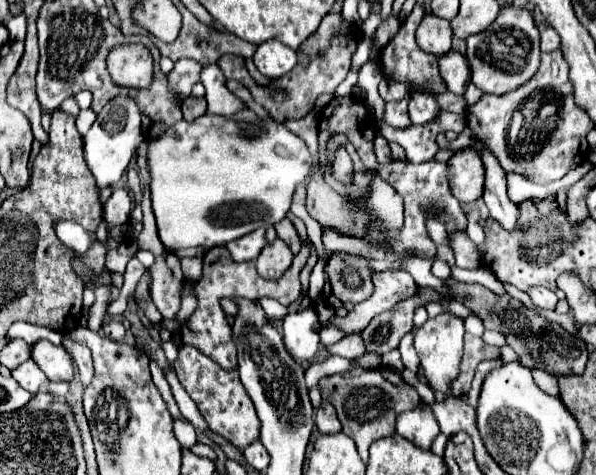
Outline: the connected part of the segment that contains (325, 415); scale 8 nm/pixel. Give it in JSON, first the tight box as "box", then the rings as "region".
{"box":[315,402,341,434],"region":[[[321,402],[315,422],[317,422],[317,428],[319,428],[321,434],[337,434],[341,430],[341,424],[339,424],[339,418],[335,414],[335,408],[329,402]]]}

